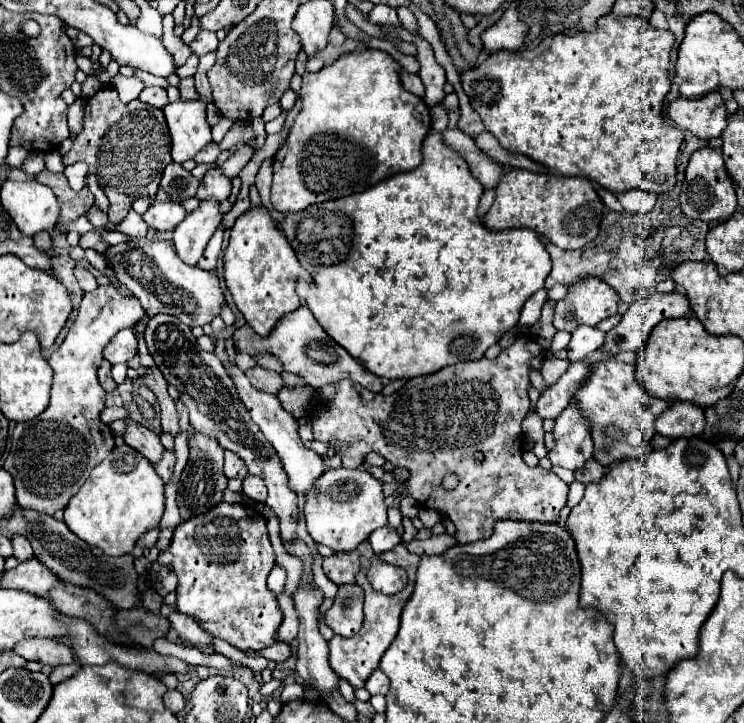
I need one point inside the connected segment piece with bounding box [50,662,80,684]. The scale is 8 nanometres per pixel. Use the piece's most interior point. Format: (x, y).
(61, 673)

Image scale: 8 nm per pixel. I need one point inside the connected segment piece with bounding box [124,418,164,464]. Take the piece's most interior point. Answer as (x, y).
(139, 437)

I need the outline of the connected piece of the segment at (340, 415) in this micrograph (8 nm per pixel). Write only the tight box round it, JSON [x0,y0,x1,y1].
[312,340,568,544]

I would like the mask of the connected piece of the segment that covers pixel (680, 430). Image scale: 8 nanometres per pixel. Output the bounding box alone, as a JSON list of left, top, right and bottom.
[656,402,704,440]

